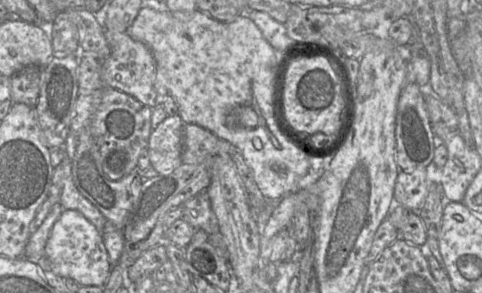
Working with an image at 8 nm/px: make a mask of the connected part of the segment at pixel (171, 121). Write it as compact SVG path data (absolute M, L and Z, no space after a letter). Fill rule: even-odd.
M179 115L167 116L149 136L151 167L158 174L169 174L182 164L183 123Z

